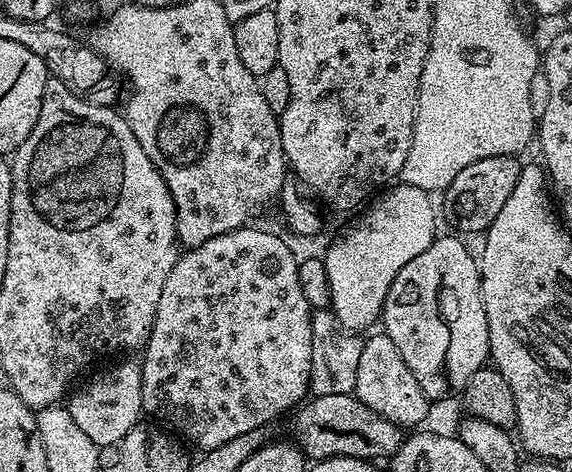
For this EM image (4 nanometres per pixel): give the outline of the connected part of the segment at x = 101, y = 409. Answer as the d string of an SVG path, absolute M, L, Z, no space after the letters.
M137 362L118 363L92 376L80 387L68 399L72 421L76 421L77 427L98 447L121 443L125 435L137 427L143 418L142 369Z

